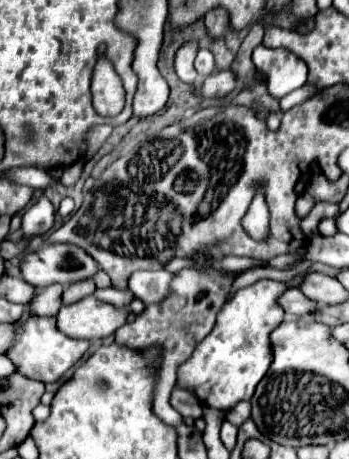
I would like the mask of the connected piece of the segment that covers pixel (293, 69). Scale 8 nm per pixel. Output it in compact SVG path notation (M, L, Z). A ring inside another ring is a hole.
M257 46L253 50L253 64L267 76L267 90L277 100L301 88L307 80L307 66L287 50Z

